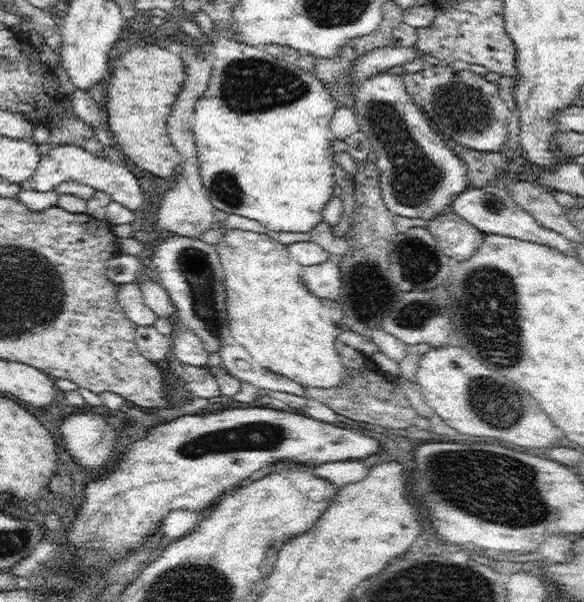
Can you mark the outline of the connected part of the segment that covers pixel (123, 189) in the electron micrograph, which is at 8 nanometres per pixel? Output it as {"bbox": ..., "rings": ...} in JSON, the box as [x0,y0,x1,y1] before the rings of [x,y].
{"bbox":[20,145,149,210],"rings":[[[62,145],[51,148],[48,154],[42,156],[35,174],[20,184],[23,191],[48,192],[53,191],[61,182],[75,180],[91,186],[96,191],[107,192],[111,200],[126,206],[129,210],[137,210],[139,206],[149,201],[145,198],[144,190],[139,180],[126,166],[118,165],[112,160],[93,157],[88,151],[75,145]]]}

